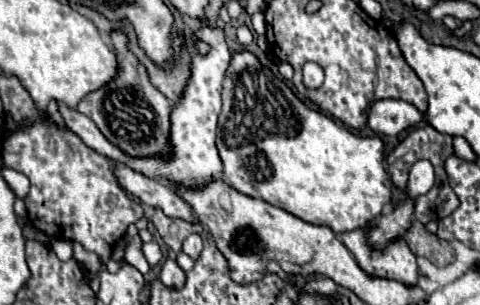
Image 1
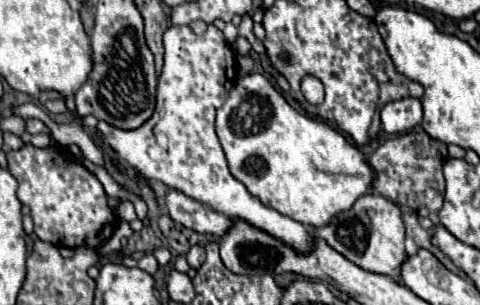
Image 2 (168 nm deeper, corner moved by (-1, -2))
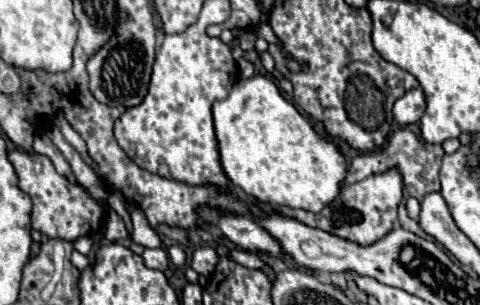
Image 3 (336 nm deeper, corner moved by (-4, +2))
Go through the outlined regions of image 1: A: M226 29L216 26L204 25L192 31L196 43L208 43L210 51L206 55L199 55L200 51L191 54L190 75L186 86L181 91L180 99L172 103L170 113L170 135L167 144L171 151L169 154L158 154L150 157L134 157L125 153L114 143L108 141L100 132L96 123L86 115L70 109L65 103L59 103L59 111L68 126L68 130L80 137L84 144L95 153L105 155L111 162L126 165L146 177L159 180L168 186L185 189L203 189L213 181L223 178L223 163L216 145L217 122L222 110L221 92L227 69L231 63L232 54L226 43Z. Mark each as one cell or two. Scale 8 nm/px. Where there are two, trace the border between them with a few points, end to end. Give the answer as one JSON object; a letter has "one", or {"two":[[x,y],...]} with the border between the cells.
{"A":"one"}

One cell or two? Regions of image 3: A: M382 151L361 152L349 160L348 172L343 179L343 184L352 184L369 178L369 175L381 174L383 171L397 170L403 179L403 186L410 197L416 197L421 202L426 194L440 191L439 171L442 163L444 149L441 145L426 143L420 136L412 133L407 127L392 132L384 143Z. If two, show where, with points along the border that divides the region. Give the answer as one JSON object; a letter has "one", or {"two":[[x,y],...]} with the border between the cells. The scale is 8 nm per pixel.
{"A":"one"}

